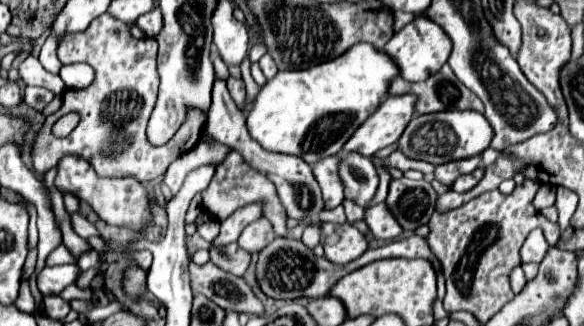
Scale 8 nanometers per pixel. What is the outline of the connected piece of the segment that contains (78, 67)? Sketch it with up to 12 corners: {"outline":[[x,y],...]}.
{"outline":[[86,63],[62,65],[60,77],[68,89],[84,89],[94,79]]}

